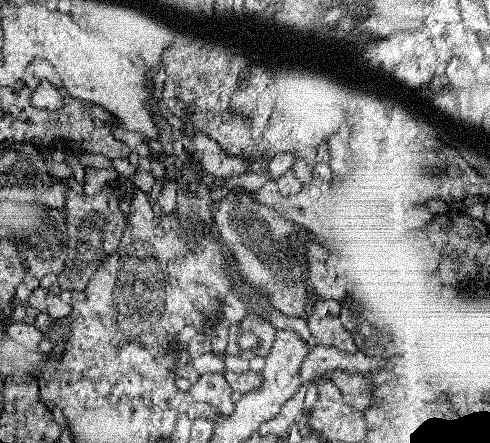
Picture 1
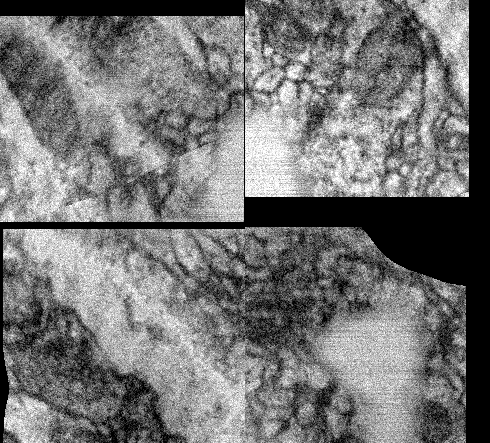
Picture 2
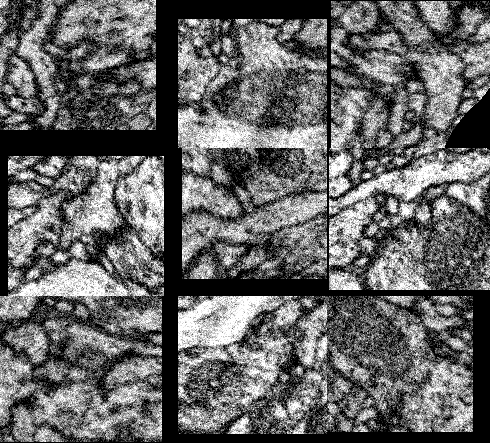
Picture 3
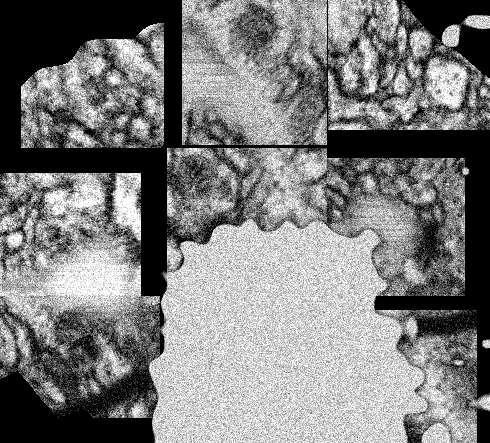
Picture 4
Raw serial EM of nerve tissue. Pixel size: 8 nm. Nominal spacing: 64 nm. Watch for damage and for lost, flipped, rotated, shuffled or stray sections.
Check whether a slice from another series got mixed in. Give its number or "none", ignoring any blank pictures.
none

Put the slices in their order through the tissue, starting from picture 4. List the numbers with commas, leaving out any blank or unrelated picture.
4, 1, 3, 2

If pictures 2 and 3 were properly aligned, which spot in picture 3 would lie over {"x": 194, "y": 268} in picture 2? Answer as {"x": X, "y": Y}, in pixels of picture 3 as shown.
{"x": 35, "y": 197}

